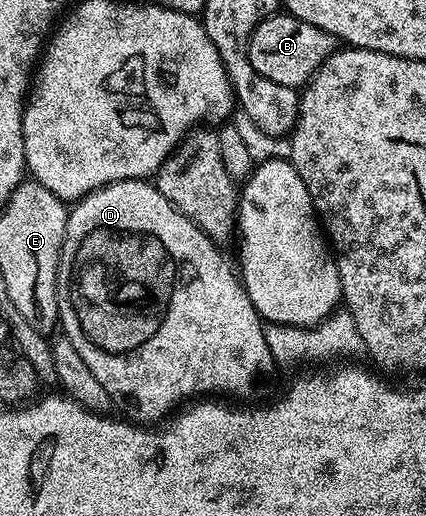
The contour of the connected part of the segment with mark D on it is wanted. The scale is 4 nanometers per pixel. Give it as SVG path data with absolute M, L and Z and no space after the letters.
M148 179L120 180L114 184L106 184L103 188L96 188L90 196L84 196L69 208L69 221L57 271L59 328L63 335L69 339L71 346L75 346L75 350L79 350L83 362L87 362L91 374L95 374L95 379L103 385L103 390L107 390L114 405L118 409L121 407L126 412L122 413L130 421L142 426L156 425L158 422L164 421L178 406L184 405L194 398L209 398L214 394L221 398L253 396L264 386L265 376L269 376L275 371L273 355L271 350L267 350L265 324L255 310L251 298L247 298L245 288L240 282L234 265L232 268L225 261L225 256L221 252L224 251L212 240L209 240L207 234L203 234L203 230L199 230L186 216L179 214L179 210L175 206L171 206L171 202L167 202L167 198L163 198L163 194L159 194L156 183L150 182Z

